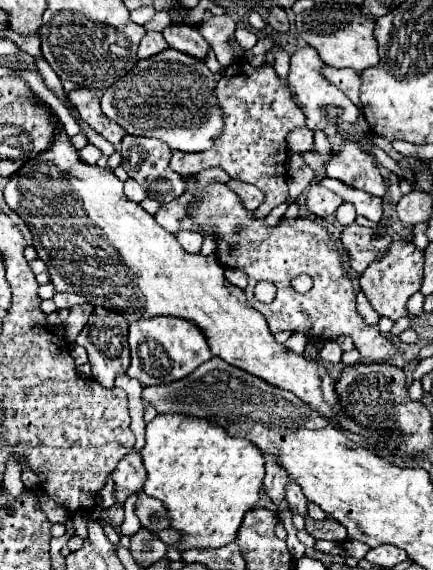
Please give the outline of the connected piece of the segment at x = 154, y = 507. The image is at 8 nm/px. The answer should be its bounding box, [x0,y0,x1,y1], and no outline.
[134,491,168,531]

